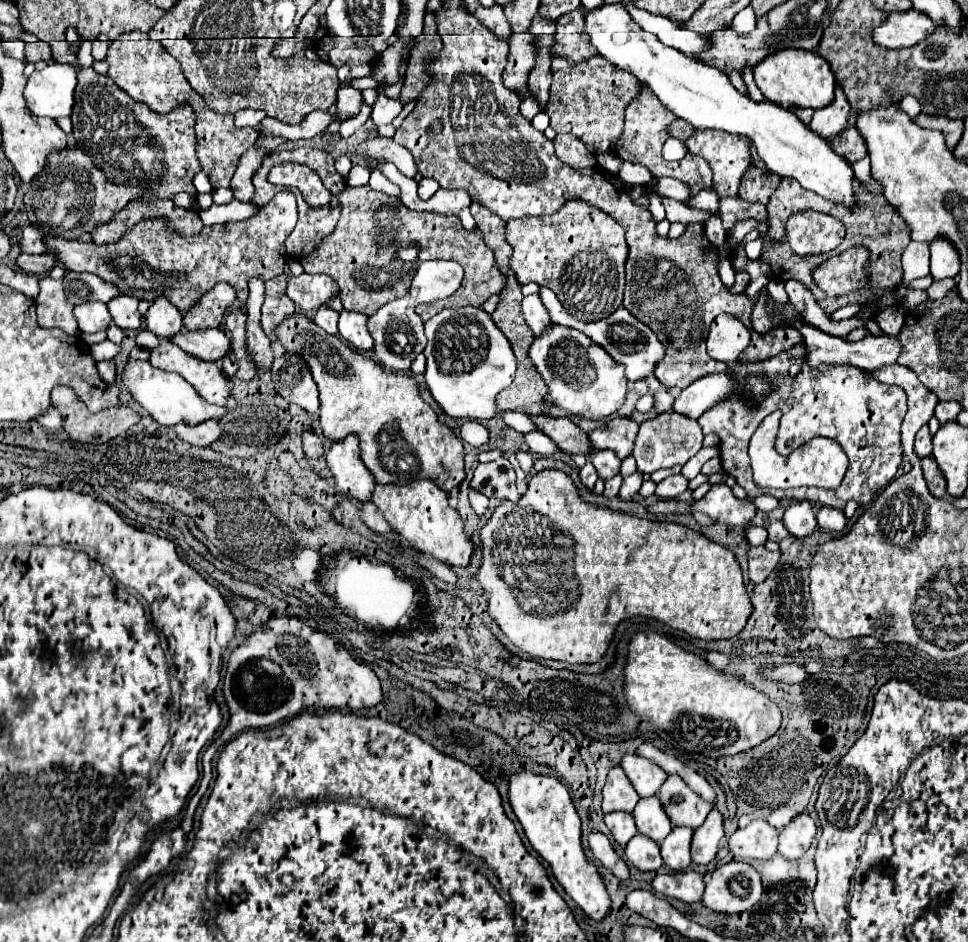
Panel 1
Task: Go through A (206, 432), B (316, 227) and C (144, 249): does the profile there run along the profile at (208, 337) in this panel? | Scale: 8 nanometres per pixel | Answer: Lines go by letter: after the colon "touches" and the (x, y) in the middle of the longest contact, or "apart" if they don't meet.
A: apart
B: apart
C: apart

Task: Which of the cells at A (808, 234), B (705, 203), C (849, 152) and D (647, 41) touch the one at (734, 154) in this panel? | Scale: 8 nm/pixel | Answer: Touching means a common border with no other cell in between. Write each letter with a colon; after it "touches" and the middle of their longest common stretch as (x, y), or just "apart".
A: apart
B: touches (716, 193)
C: apart
D: touches (728, 133)

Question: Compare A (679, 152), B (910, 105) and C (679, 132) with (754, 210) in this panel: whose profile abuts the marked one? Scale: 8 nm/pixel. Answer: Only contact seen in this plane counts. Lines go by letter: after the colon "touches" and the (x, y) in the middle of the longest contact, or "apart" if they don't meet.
A: apart
B: apart
C: apart

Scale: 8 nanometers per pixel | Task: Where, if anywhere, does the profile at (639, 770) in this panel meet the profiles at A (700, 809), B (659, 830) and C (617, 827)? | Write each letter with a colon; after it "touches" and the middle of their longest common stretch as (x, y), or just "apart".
A: touches (661, 785)
B: touches (647, 796)
C: apart

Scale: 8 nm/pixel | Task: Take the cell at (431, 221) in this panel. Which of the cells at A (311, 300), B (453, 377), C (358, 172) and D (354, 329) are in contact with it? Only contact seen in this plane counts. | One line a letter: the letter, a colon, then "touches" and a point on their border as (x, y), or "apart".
A: touches (327, 275)
B: touches (452, 307)
C: touches (356, 185)
D: touches (356, 311)

